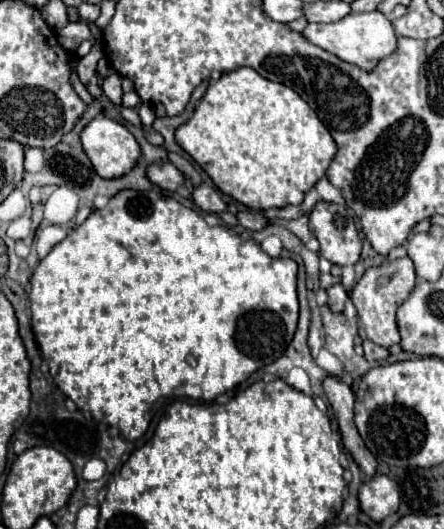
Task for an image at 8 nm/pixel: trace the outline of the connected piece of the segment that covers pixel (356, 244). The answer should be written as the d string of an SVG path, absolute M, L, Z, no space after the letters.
M317 202L309 214L309 228L321 244L319 254L331 264L355 264L361 254L361 240L351 212L343 204Z

